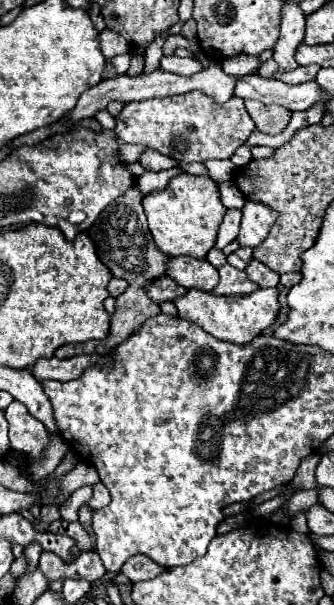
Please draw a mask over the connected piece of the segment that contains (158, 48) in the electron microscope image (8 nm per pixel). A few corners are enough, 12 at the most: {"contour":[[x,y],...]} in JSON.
{"contour":[[158,37],[146,49],[146,69],[154,69],[162,59],[166,37]]}

